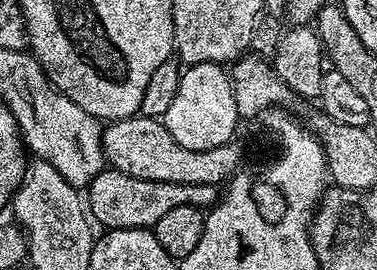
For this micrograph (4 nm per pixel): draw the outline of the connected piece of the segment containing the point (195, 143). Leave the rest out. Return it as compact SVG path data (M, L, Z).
M218 62L187 66L181 73L181 84L177 84L177 96L173 96L173 104L169 104L169 112L163 114L161 121L169 136L177 144L185 144L185 148L204 150L232 141L236 137L235 125L240 125L241 119L230 73Z

